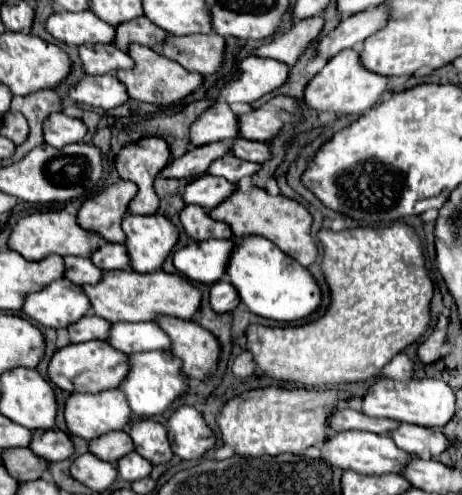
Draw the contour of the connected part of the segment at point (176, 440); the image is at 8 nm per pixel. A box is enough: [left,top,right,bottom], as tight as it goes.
[166,406,214,460]

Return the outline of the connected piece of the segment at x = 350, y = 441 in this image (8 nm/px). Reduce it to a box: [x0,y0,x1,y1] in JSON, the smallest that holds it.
[322,432,412,474]

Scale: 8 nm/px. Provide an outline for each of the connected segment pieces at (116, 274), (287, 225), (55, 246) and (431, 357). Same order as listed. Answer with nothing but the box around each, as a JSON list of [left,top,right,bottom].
[[82,270,202,322],[208,188,318,268],[8,210,104,260],[416,324,446,366]]

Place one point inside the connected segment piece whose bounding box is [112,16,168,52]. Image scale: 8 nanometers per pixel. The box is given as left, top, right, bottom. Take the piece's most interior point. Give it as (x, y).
(141, 30)

